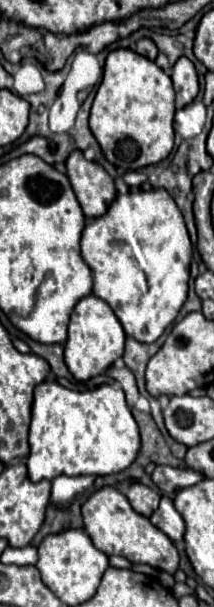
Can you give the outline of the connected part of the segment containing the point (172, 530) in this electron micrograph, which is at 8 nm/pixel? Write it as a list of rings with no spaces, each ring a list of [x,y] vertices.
[[[169,497],[161,499],[159,509],[151,515],[151,523],[159,527],[163,533],[167,533],[173,541],[181,541],[185,535],[185,521],[173,507],[173,501]]]

